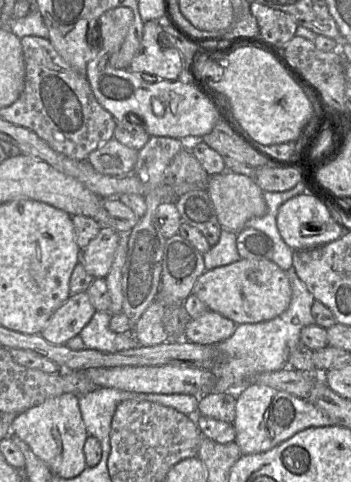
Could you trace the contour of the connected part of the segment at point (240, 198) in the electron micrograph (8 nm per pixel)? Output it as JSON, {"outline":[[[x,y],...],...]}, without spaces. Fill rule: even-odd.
{"outline":[[[225,170],[209,176],[207,191],[221,230],[238,234],[249,219],[267,212],[263,191],[246,175]]]}

